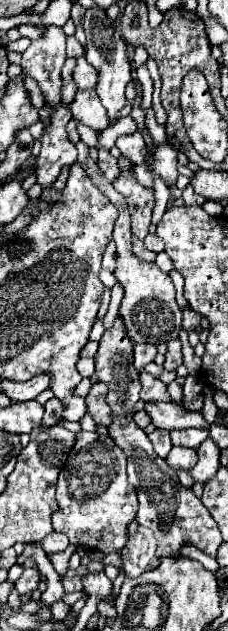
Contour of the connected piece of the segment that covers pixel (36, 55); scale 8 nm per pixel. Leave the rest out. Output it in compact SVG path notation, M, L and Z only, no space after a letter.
M40 25L44 35L22 53L22 69L38 81L40 91L44 93L44 107L38 111L44 127L48 127L50 111L60 103L60 69L66 61L66 35L62 27Z

